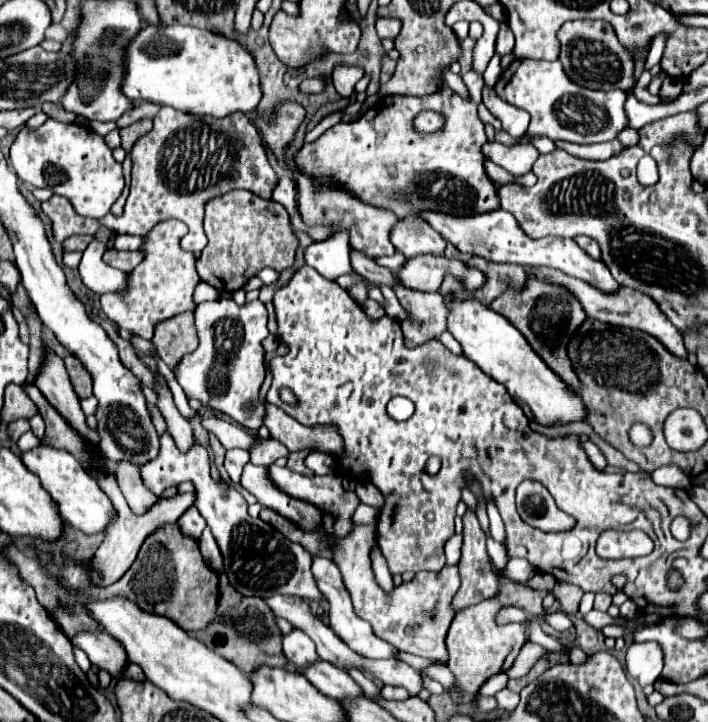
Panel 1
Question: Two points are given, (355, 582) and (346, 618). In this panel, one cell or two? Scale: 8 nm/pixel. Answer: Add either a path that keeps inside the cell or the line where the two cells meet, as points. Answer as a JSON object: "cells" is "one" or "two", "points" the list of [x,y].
{"cells":"two","points":[[332,560],[341,571],[344,585],[350,594],[356,615],[370,623],[378,637],[394,644],[394,647],[397,647],[399,650]]}

